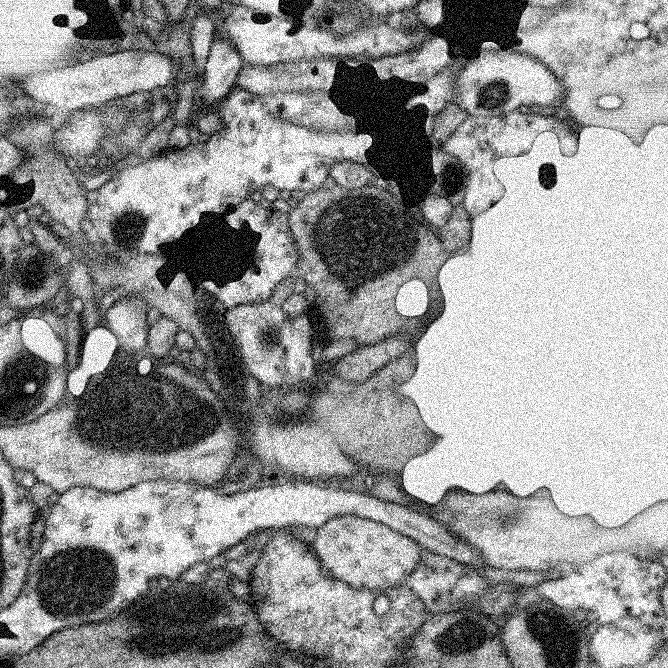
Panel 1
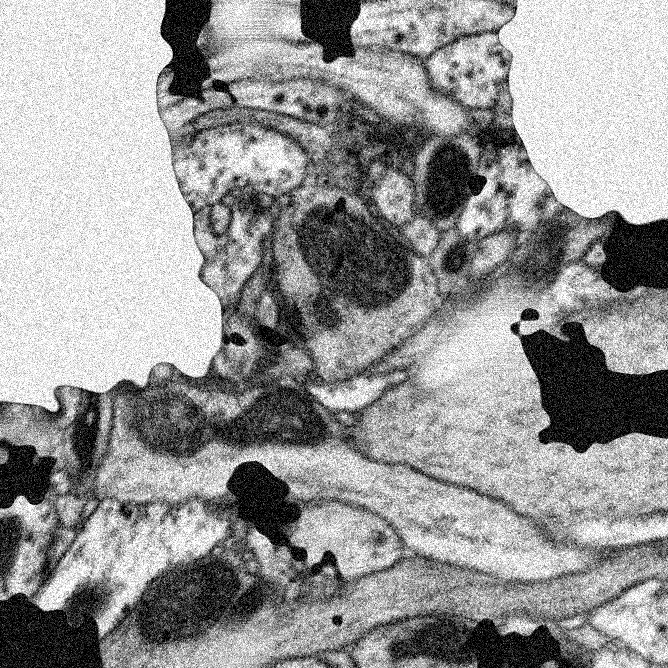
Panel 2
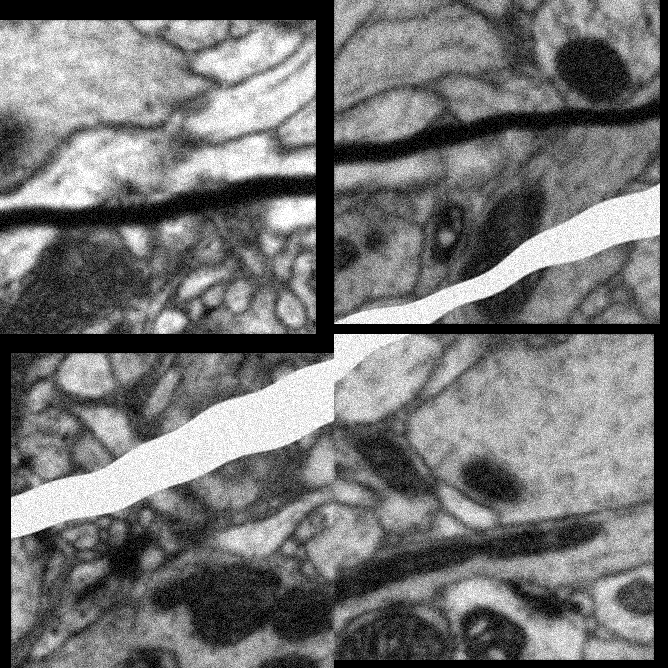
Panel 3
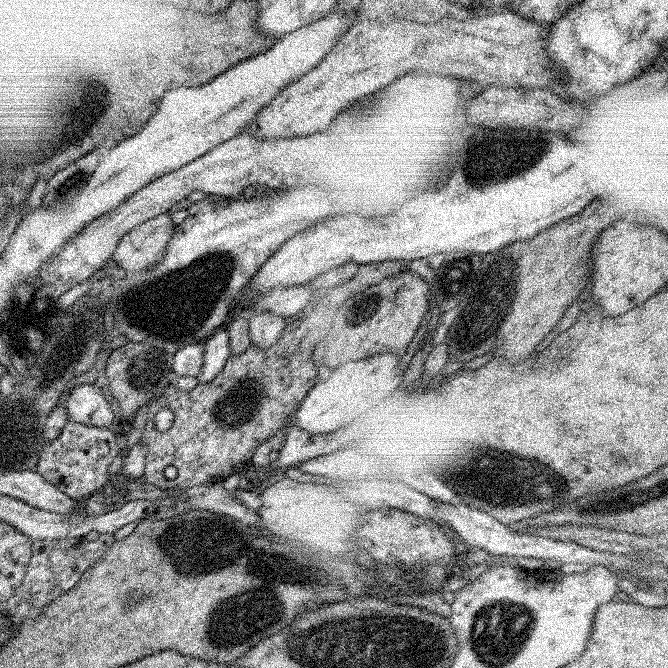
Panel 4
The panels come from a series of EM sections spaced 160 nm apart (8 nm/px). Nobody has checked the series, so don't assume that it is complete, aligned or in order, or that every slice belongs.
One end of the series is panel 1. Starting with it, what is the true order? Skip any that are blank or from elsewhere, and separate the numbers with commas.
1, 2, 3, 4

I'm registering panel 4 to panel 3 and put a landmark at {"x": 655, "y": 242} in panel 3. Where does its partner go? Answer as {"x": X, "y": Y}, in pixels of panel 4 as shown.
{"x": 645, "y": 242}

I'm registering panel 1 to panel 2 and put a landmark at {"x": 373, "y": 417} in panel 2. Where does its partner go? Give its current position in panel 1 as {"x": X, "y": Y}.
{"x": 369, "y": 413}

